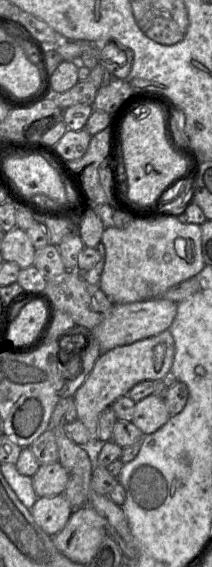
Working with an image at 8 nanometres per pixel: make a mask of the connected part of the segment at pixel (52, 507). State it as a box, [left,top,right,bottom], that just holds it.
[31,494,73,536]

